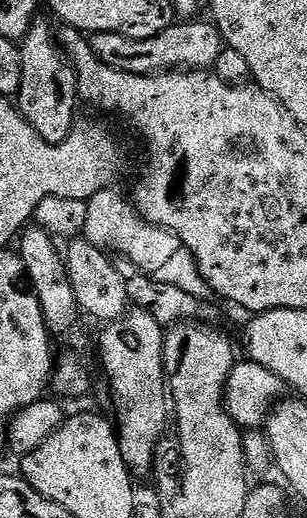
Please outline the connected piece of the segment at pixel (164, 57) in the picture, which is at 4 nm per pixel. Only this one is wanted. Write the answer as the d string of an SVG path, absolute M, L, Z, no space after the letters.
M177 21L170 28L166 28L166 32L162 32L158 36L147 38L146 40L134 40L121 34L115 34L114 32L102 32L101 34L91 35L90 45L92 51L98 56L98 60L102 64L106 64L110 68L118 68L122 72L130 72L131 74L159 74L161 72L187 72L189 70L207 71L219 60L220 53L225 53L226 43L220 37L220 29L215 24L211 21L200 21Z

